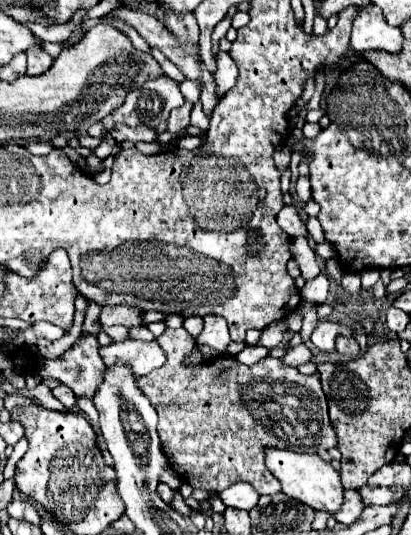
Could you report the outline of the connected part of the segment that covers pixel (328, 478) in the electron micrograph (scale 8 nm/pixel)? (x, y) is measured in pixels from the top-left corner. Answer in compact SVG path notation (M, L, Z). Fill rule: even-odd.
M267 449L265 453L265 465L267 469L279 479L281 491L305 505L309 505L315 511L327 511L327 513L337 513L343 505L343 485L339 473L323 461L319 455L303 455L303 453L293 453L293 451L281 451L281 449Z

